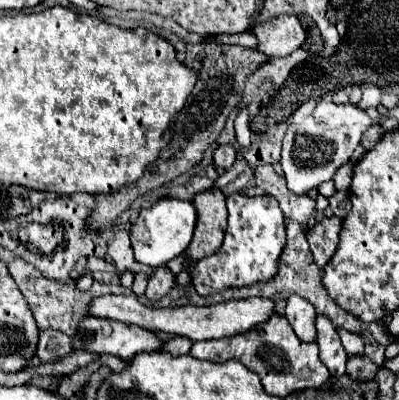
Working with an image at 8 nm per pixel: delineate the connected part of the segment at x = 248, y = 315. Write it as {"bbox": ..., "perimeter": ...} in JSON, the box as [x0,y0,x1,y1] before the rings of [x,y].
{"bbox":[87,295,275,341],"perimeter":[[[103,295],[91,299],[87,305],[87,313],[95,317],[107,317],[123,323],[131,323],[149,331],[165,331],[169,335],[181,335],[189,337],[191,341],[203,341],[203,339],[221,339],[239,335],[245,331],[251,331],[255,325],[265,323],[275,313],[275,303],[271,299],[263,297],[249,297],[249,299],[231,299],[209,307],[167,307],[167,309],[155,309],[147,307],[133,295]]]}

